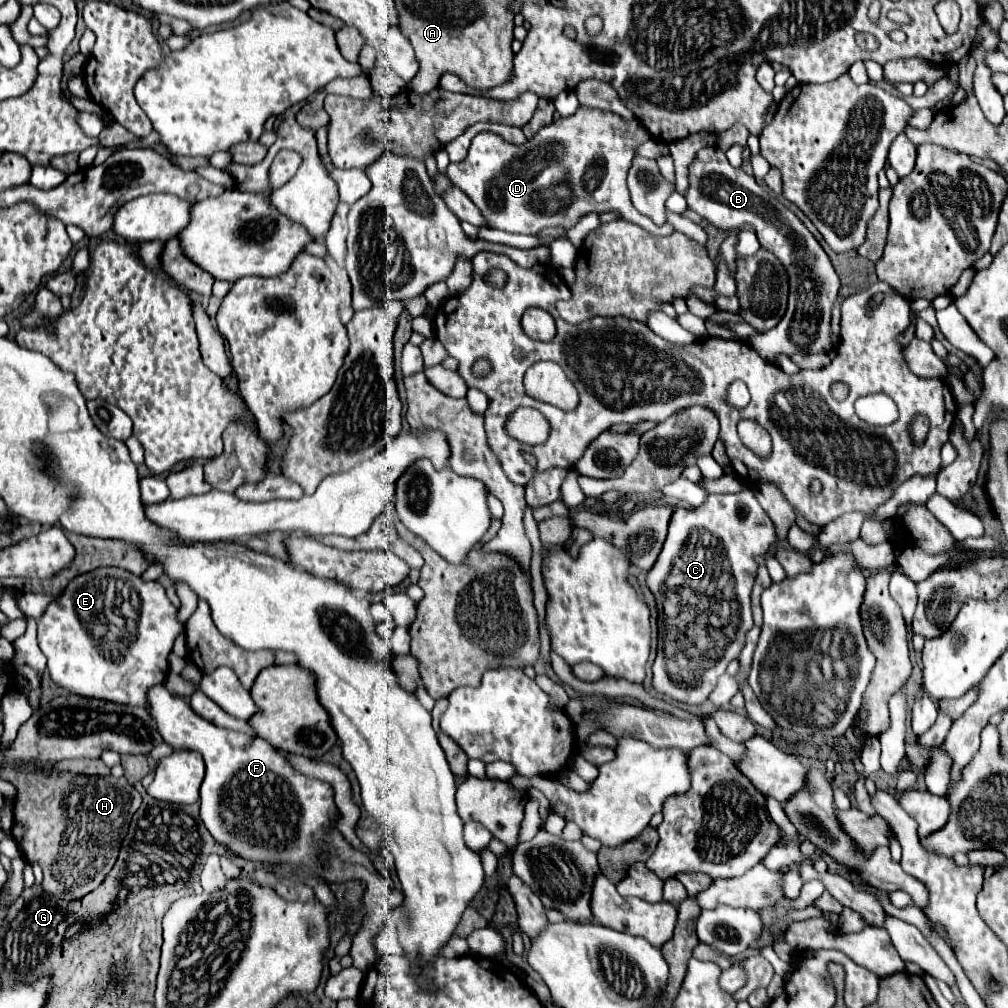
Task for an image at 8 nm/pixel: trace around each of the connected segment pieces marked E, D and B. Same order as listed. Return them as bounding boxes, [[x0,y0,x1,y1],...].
[[38,566,184,706],[446,106,675,236],[686,146,840,362]]

